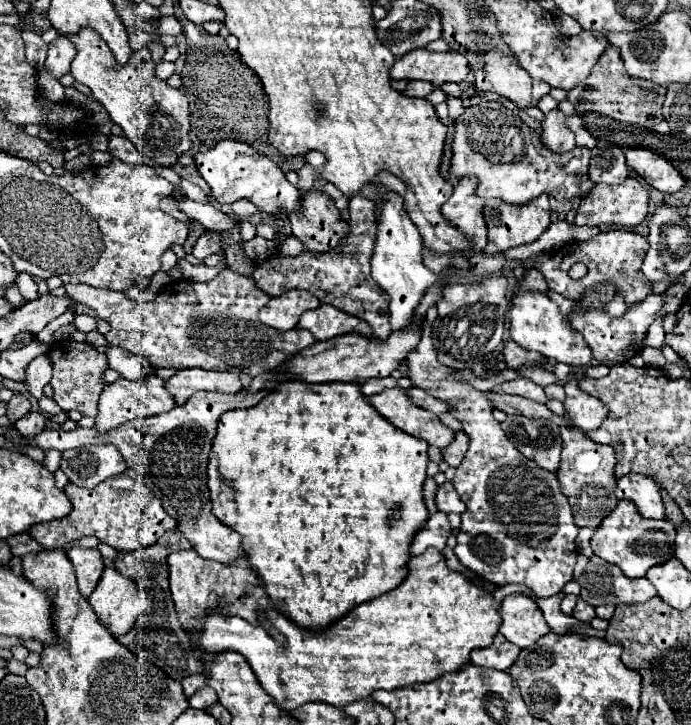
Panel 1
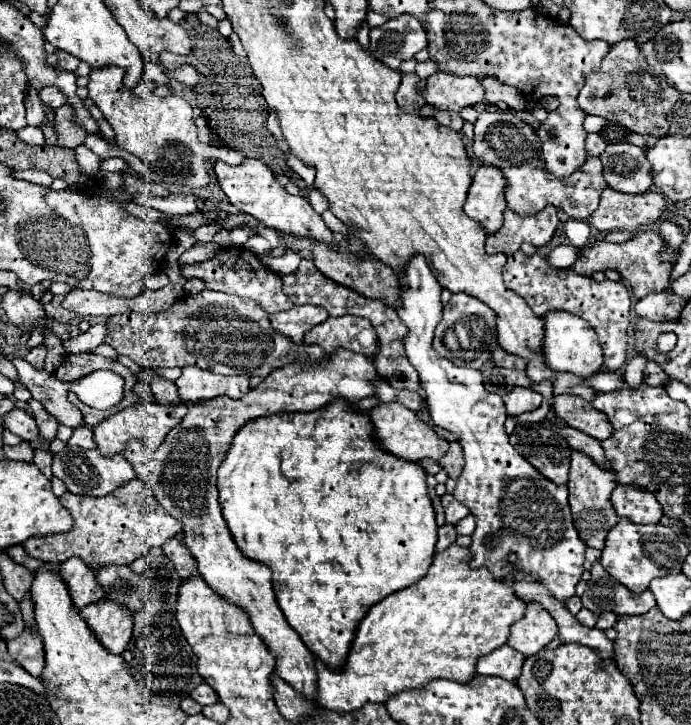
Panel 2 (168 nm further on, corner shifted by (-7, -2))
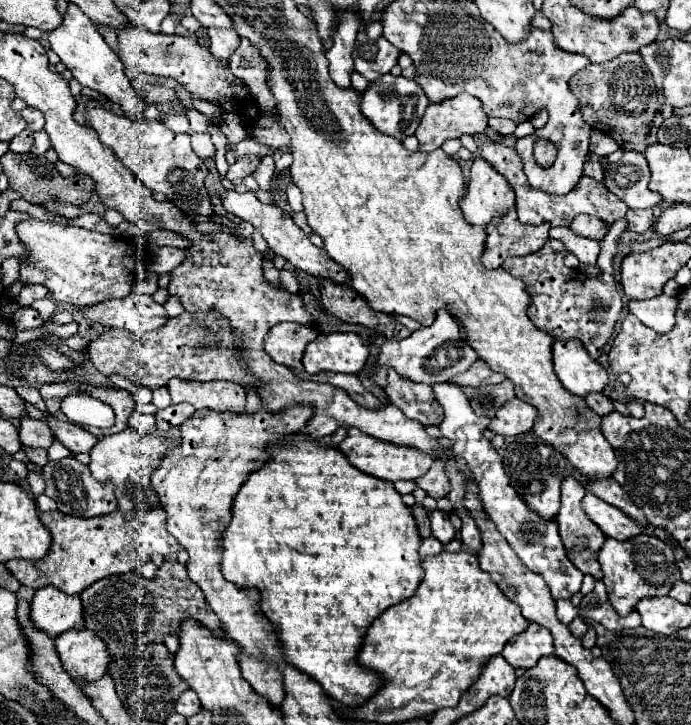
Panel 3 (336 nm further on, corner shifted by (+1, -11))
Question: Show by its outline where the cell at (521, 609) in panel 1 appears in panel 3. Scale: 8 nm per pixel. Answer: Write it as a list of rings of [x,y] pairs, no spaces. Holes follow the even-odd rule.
[[[530,624],[522,634],[516,634],[514,638],[510,638],[508,644],[506,644],[504,650],[502,650],[504,660],[506,660],[510,666],[514,666],[514,668],[532,668],[532,666],[536,666],[536,662],[538,662],[540,658],[550,656],[550,654],[554,654],[552,634],[550,634],[544,626],[540,626],[540,624]]]

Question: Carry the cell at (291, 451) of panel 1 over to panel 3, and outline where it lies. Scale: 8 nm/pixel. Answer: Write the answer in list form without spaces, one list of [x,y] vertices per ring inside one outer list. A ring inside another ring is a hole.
[[[294,434],[294,442],[290,444],[276,444],[270,448],[272,460],[266,462],[260,470],[252,472],[248,480],[242,484],[240,492],[236,494],[236,500],[232,504],[232,520],[228,528],[222,534],[222,574],[226,580],[234,582],[236,588],[256,588],[260,592],[260,606],[258,610],[264,614],[264,618],[272,624],[274,632],[280,638],[282,654],[284,660],[294,666],[296,670],[308,674],[312,680],[316,680],[322,688],[324,694],[334,698],[346,708],[358,708],[364,702],[368,702],[382,686],[382,680],[376,672],[370,672],[368,668],[358,664],[358,652],[362,648],[362,640],[370,628],[370,624],[390,606],[410,598],[420,580],[422,580],[422,566],[420,566],[420,556],[416,548],[420,546],[420,536],[418,528],[414,522],[414,516],[410,514],[410,508],[402,504],[402,496],[394,490],[392,484],[384,484],[384,480],[376,480],[374,476],[368,476],[360,472],[358,468],[352,468],[352,464],[340,454],[336,448],[322,448],[316,444],[310,436],[304,434]]]

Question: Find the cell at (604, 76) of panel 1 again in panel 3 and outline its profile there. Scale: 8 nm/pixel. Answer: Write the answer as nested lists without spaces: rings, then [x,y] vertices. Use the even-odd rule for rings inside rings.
[[[620,54],[608,64],[588,64],[570,78],[570,90],[580,100],[584,122],[616,140],[622,150],[644,152],[656,142],[660,124],[672,116],[672,106],[658,102],[658,92],[652,74],[644,70],[640,54]]]

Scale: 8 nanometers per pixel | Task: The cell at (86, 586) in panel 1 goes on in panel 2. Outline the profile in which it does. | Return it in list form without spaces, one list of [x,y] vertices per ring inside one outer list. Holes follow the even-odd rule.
[[[70,557],[62,563],[60,575],[68,579],[68,589],[72,591],[72,601],[76,607],[86,607],[104,599],[104,589],[96,579],[96,571],[88,567],[80,557]]]

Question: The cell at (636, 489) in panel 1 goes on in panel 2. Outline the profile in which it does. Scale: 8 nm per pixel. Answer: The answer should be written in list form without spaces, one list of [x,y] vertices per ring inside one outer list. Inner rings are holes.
[[[616,485],[612,491],[612,505],[620,517],[628,517],[634,523],[658,523],[664,515],[656,495],[634,485]]]

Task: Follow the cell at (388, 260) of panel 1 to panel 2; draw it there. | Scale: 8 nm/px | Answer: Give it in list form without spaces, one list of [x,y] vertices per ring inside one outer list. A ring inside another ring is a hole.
[[[422,253],[414,255],[404,265],[398,283],[400,305],[396,307],[396,313],[408,327],[404,337],[406,357],[420,375],[432,423],[456,433],[464,449],[466,465],[458,477],[454,497],[476,517],[470,545],[470,567],[486,567],[496,579],[516,573],[530,575],[556,599],[566,601],[574,597],[574,587],[584,571],[586,543],[574,529],[566,485],[556,485],[546,479],[510,445],[508,433],[504,431],[506,409],[502,397],[486,389],[482,373],[478,369],[456,367],[450,359],[444,359],[434,351],[432,339],[442,315],[442,287]],[[510,553],[516,553],[516,565],[508,561]]]

